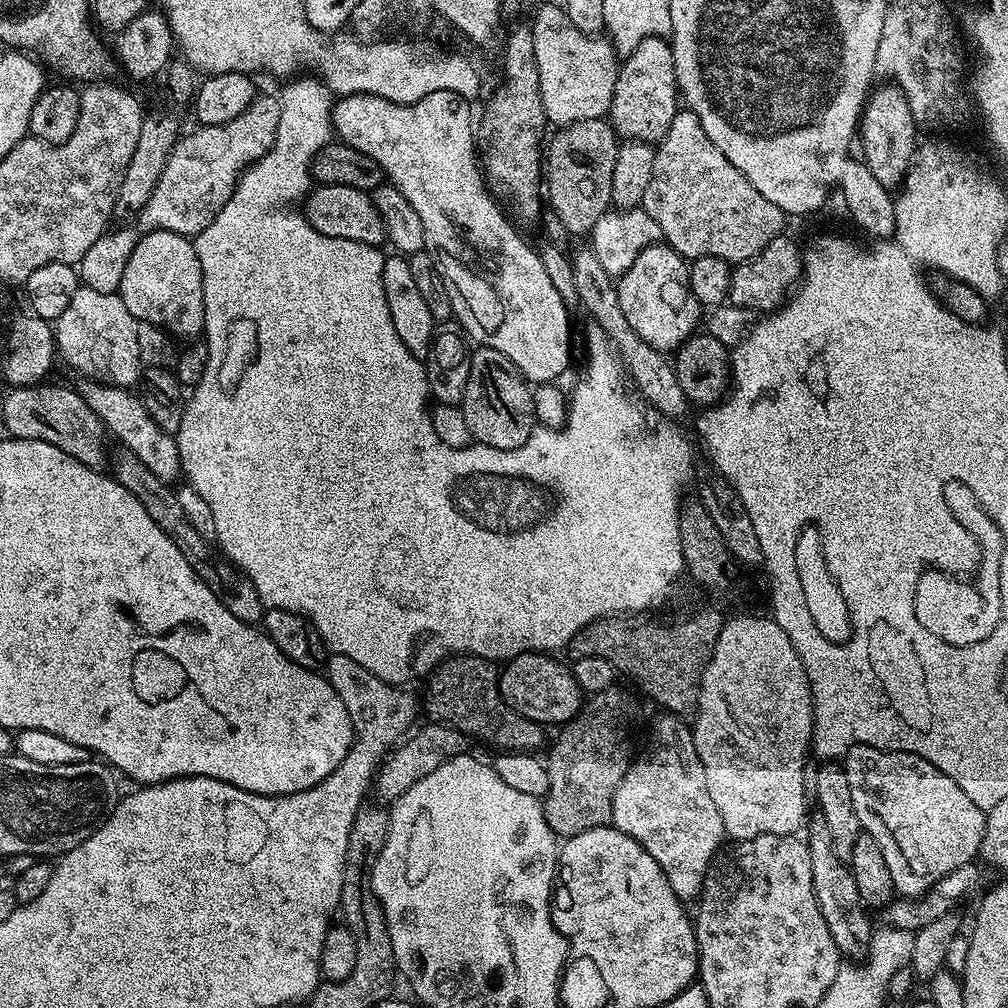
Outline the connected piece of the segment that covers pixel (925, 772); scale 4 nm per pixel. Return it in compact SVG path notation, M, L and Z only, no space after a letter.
M855 744L842 758L846 782L850 782L850 802L854 802L854 814L858 814L861 829L882 850L890 878L894 878L897 893L904 898L923 896L946 874L956 868L973 863L979 857L985 822L985 809L974 806L958 782L942 770L935 768L926 758L909 752L887 752L874 746Z

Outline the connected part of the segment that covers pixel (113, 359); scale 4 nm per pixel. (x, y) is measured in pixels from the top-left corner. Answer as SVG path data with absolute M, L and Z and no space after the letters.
M81 285L54 322L55 347L61 359L63 356L83 377L113 387L130 388L139 383L144 368L137 324L119 293L101 294Z

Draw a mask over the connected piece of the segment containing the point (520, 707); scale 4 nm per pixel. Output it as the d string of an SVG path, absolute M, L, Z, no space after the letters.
M523 652L507 661L499 673L500 693L504 705L541 726L563 726L582 711L582 693L567 663L559 664L557 657L543 652Z

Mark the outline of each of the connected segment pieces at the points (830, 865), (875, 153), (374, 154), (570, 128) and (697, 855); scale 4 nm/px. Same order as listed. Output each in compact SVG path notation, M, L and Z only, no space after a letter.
M819 810L811 813L806 824L806 832L807 828L810 878L814 878L814 898L818 902L818 910L822 910L822 918L826 918L830 938L834 938L834 946L838 946L841 957L852 962L863 961L868 954L868 944L874 931L874 924L868 918L869 909L858 894L852 869L841 861L840 855L834 850L834 838L830 838L830 826L826 826L826 818L822 818Z
M892 92L873 95L867 101L858 125L858 148L860 144L864 151L864 164L872 175L869 177L886 189L896 190L903 185L906 174L912 168L912 161L916 159L918 122L912 117L903 95Z
M438 90L434 94L422 98L422 102L414 102L413 104L395 104L386 98L378 98L370 94L341 96L332 105L332 127L335 135L343 143L354 146L354 150L362 150L362 154L370 154L370 158L374 158L374 162L378 162L378 166L382 166L387 183L393 184L398 190L402 190L402 194L406 197L406 202L410 202L410 206L414 206L414 211L418 214L418 218L422 218L424 247L433 260L436 261L440 272L444 275L449 287L448 293L452 299L452 310L455 319L458 321L459 327L466 333L469 341L475 342L482 348L498 350L498 354L506 354L506 358L510 358L510 362L514 362L514 366L523 374L525 380L533 385L551 384L559 381L559 376L567 370L568 363L572 360L572 324L568 321L569 305L562 298L562 294L558 294L558 290L554 290L554 282L550 282L550 274L546 274L546 266L542 266L542 258L539 251L535 247L532 249L516 233L515 226L517 227L517 225L509 219L505 209L498 203L497 197L490 191L489 185L482 175L481 165L478 163L478 149L474 135L474 116L472 120L472 108L468 104L471 103L465 97L459 96L457 92L451 92L450 90Z
M607 119L587 120L563 125L552 141L546 144L546 204L552 207L556 220L568 232L576 236L587 237L594 222L602 218L613 207L612 183L614 182L614 164L618 137Z
M660 714L652 724L652 736L653 748L629 763L618 790L614 790L611 827L630 834L662 866L670 890L680 901L695 901L708 867L726 840L722 814L706 790L706 770L702 770L692 728L678 716Z

